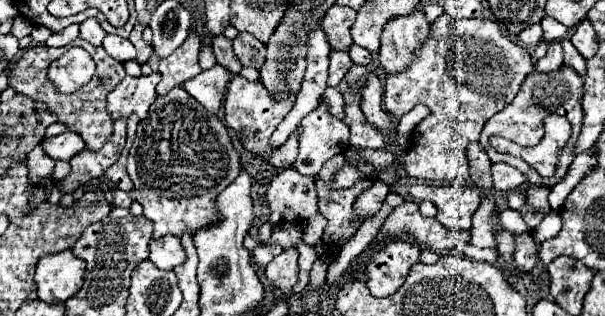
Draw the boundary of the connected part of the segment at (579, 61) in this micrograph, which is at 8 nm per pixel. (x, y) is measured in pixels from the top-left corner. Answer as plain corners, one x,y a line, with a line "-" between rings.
565,38
565,40
561,40
561,46
563,46
563,54
565,54
565,64
567,66
571,66
571,68
575,68
577,70
577,74
585,74
585,58
577,52
577,48
571,44
571,40
569,38

